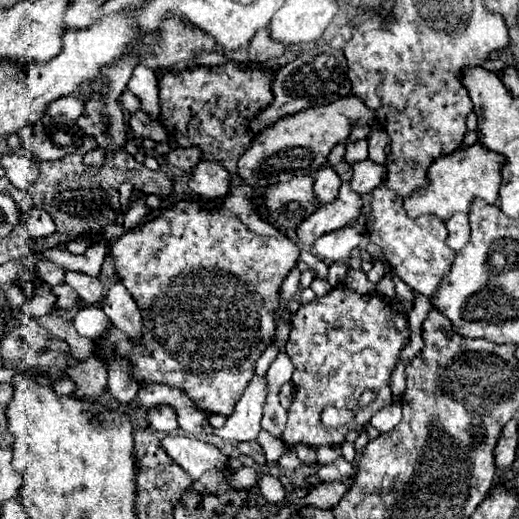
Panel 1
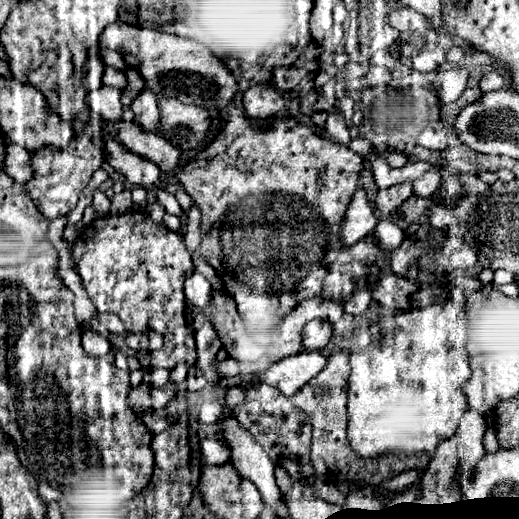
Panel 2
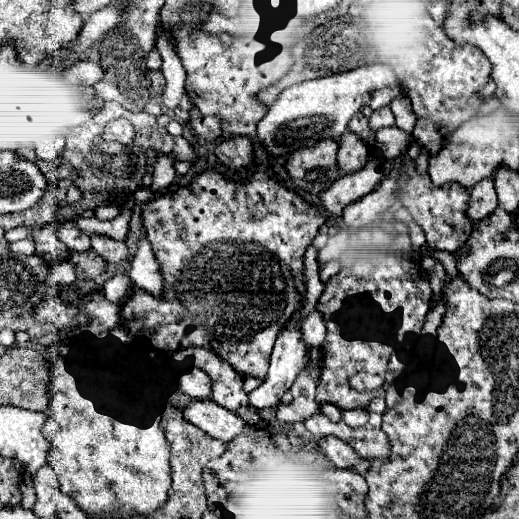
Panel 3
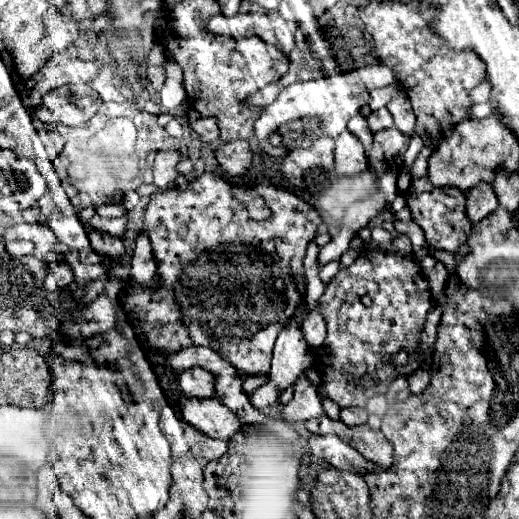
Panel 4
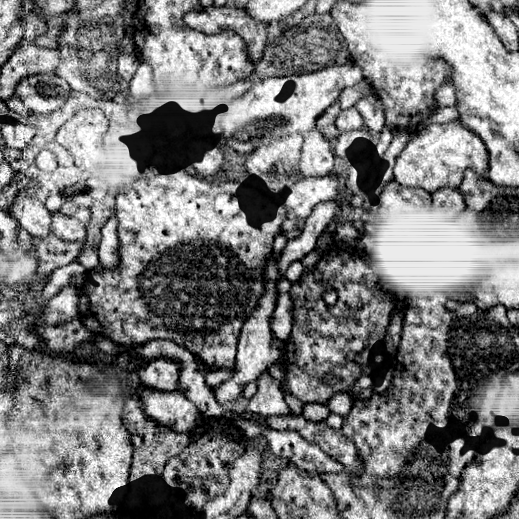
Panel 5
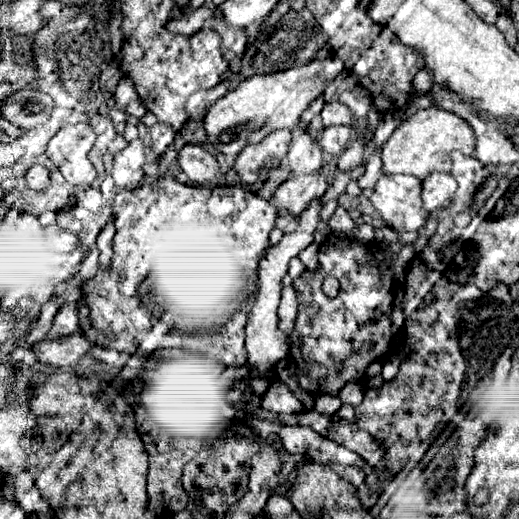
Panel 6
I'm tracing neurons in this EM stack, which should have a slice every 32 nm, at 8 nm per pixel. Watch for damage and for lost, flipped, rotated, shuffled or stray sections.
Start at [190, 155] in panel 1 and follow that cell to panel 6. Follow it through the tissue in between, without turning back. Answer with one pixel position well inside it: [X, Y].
[163, 136]

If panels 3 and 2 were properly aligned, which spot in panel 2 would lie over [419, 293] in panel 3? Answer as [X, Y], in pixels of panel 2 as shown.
[87, 255]

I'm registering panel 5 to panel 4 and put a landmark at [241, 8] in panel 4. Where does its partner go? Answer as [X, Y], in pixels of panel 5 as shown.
[214, 3]

